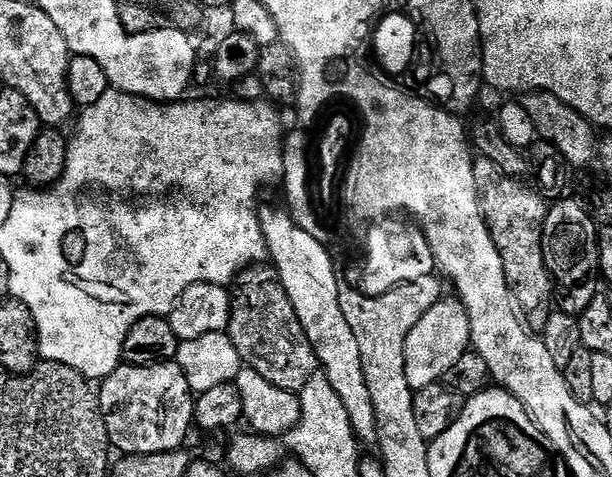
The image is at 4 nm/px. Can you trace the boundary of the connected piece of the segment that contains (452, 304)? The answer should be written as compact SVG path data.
M457 298L446 299L438 299L432 310L412 326L412 334L408 334L408 342L404 346L404 370L408 374L408 386L415 390L439 383L471 347L466 307Z

